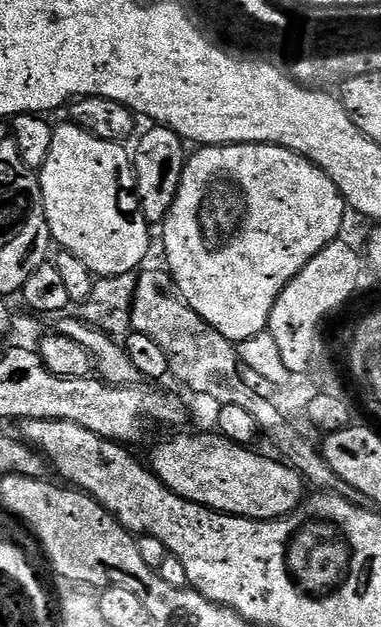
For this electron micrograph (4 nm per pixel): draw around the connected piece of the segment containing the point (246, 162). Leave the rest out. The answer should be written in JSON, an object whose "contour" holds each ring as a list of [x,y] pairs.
{"contour":[[[271,143],[202,145],[195,151],[198,152],[195,155],[193,152],[187,158],[186,168],[180,177],[180,189],[176,193],[176,201],[168,213],[166,222],[161,224],[160,236],[166,245],[169,272],[174,278],[174,286],[178,294],[192,309],[196,309],[196,313],[200,313],[200,317],[204,317],[204,321],[208,321],[208,325],[212,325],[212,329],[216,329],[216,333],[228,337],[228,341],[237,345],[243,343],[248,337],[256,337],[261,331],[269,328],[272,305],[276,305],[276,297],[280,297],[280,293],[294,280],[296,273],[300,273],[300,269],[304,269],[304,265],[308,265],[308,261],[312,261],[312,257],[316,257],[320,249],[324,249],[341,236],[338,234],[342,231],[342,222],[345,221],[346,215],[348,216],[348,208],[342,199],[340,189],[332,185],[329,177],[315,163],[310,163],[294,151],[274,147]]]}

